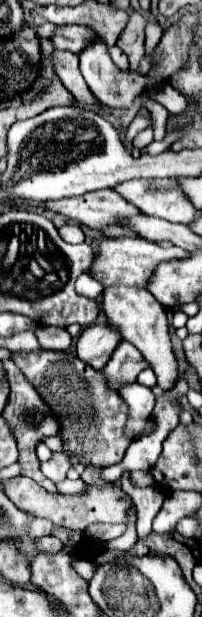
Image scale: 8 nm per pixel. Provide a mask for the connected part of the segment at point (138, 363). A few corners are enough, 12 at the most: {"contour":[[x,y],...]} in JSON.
{"contour":[[122,341],[100,373],[118,393],[150,365]]}

